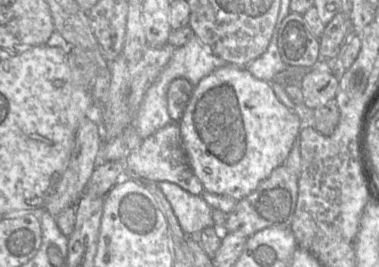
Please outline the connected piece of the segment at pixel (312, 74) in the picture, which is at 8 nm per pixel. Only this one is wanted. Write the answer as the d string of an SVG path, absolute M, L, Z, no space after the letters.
M324 66L312 68L302 80L304 106L315 109L335 99L338 87L338 76Z

